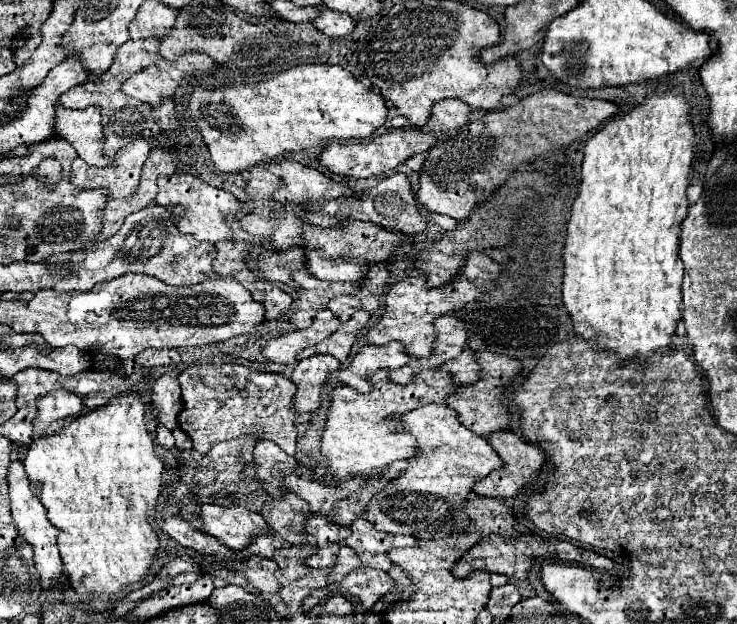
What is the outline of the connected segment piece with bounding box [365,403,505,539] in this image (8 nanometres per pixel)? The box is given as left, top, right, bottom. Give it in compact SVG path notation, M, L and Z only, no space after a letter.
M423 405L409 411L401 421L391 421L395 427L409 429L419 445L415 459L409 459L409 467L381 489L365 507L365 519L373 521L379 531L413 535L417 539L445 539L451 533L465 531L469 517L463 511L467 495L473 485L487 477L491 471L501 469L505 463L485 437L479 437L463 423L459 423L457 411L447 405Z

